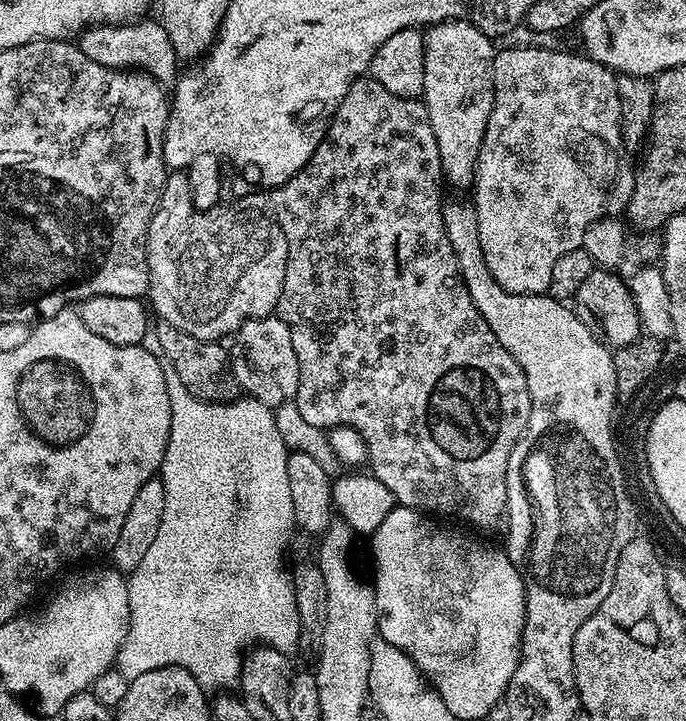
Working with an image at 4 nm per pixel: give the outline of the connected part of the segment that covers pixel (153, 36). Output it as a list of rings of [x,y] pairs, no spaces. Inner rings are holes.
[[[141,18],[127,24],[93,24],[80,33],[78,47],[90,62],[98,62],[98,66],[146,72],[162,86],[171,85],[178,76],[176,51],[163,24],[156,18]]]

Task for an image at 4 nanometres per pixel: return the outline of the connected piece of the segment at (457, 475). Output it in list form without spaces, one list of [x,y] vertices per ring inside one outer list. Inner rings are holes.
[[[368,74],[353,82],[350,90],[346,90],[340,105],[327,121],[326,134],[322,138],[322,142],[314,150],[312,157],[306,162],[306,166],[302,170],[298,170],[298,174],[294,174],[294,178],[290,178],[279,188],[271,189],[270,192],[272,212],[276,215],[278,226],[282,226],[282,234],[286,234],[286,246],[288,247],[288,261],[286,262],[284,285],[280,291],[278,316],[289,327],[290,336],[293,338],[294,351],[298,358],[298,370],[300,371],[300,385],[298,386],[294,403],[307,422],[325,430],[334,427],[353,427],[354,430],[358,431],[362,438],[365,439],[368,447],[367,463],[370,467],[372,466],[370,468],[371,475],[376,476],[378,482],[382,482],[382,486],[386,486],[386,490],[390,490],[394,494],[397,505],[414,508],[425,514],[441,512],[444,516],[461,516],[466,523],[473,524],[476,528],[496,528],[499,524],[501,527],[505,523],[508,514],[506,466],[510,462],[510,454],[514,450],[514,446],[519,442],[521,434],[528,426],[532,399],[530,398],[530,390],[526,386],[526,374],[522,374],[522,366],[518,366],[518,362],[514,362],[514,358],[506,350],[506,346],[502,346],[502,342],[498,342],[498,338],[494,338],[493,331],[486,324],[486,319],[482,318],[482,314],[475,309],[474,303],[471,302],[470,294],[467,293],[466,286],[463,284],[462,274],[459,273],[454,250],[451,249],[450,241],[446,236],[446,227],[443,226],[440,184],[442,185],[442,173],[440,171],[440,159],[438,158],[438,144],[434,138],[434,130],[430,126],[430,118],[428,117],[428,111],[424,108],[423,99],[390,94],[390,90],[386,90],[386,86],[382,86],[382,82],[372,79],[371,75]]]

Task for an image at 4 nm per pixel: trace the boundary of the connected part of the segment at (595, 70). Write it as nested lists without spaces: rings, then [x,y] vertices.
[[[504,48],[492,58],[492,81],[494,82],[494,106],[486,122],[486,134],[482,138],[480,153],[476,159],[474,177],[474,209],[477,214],[478,238],[481,240],[482,254],[490,274],[494,276],[502,290],[514,295],[534,295],[547,293],[550,286],[550,270],[562,254],[573,252],[584,242],[586,230],[595,220],[616,218],[627,209],[636,185],[634,160],[628,157],[628,148],[624,145],[625,133],[622,131],[620,114],[620,95],[616,85],[617,73],[604,64],[591,60],[589,56],[572,52],[559,52],[556,48]]]

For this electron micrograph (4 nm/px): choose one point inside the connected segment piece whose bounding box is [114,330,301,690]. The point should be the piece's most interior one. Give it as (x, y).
(213, 582)

